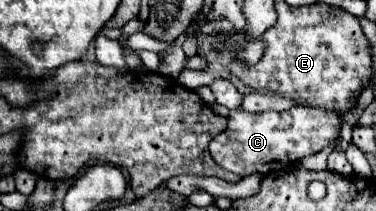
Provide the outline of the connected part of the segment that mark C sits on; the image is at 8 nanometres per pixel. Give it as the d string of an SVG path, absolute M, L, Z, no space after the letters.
M290 107L286 111L248 113L234 109L228 115L228 129L218 133L210 141L212 159L226 171L238 175L272 173L300 161L306 155L314 155L324 147L332 145L340 133L342 119L336 113L326 113L316 107Z

